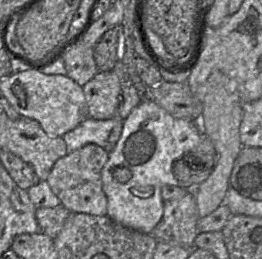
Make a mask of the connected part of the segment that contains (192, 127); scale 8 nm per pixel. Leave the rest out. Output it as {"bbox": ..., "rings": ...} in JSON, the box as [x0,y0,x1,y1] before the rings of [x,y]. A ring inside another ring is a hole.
{"bbox":[101,101,216,234],"rings":[[[142,101],[124,119],[121,137],[113,150],[109,152],[108,160],[101,171],[102,186],[107,197],[106,215],[123,226],[151,234],[163,216],[162,187],[172,185],[191,191],[199,185],[194,182],[182,182],[175,177],[174,162],[178,159],[185,161],[189,169],[195,160],[200,160],[201,164],[199,165],[201,167],[205,165],[203,169],[212,171],[216,163],[216,151],[211,140],[202,131],[200,121],[175,118],[155,101]],[[127,170],[131,173],[131,177],[127,182],[119,182],[115,176],[127,176]]]}

